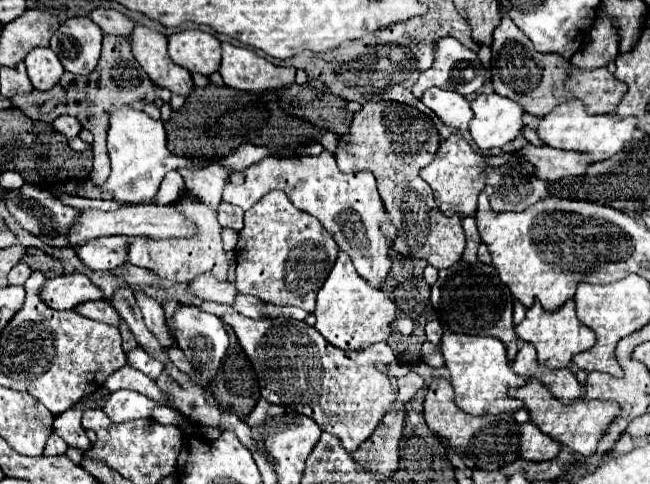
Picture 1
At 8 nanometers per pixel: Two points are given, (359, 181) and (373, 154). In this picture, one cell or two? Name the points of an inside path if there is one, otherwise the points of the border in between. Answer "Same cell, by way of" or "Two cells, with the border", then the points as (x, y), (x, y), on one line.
Two cells, with the border (334, 153), (337, 166), (343, 172), (351, 173), (368, 170), (375, 175), (379, 194), (385, 203), (389, 218), (394, 224)

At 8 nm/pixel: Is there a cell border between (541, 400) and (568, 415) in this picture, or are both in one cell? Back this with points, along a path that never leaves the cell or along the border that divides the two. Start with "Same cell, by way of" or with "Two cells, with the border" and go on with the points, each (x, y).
Same cell, by way of (554, 404)

